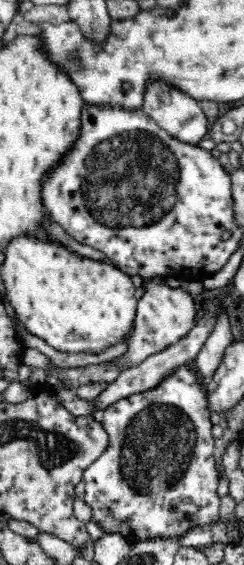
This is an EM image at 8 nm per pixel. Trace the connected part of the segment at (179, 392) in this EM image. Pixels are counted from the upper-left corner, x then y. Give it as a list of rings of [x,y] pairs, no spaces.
[[[186,363],[186,365],[180,365],[170,377],[166,377],[164,381],[151,387],[148,391],[130,395],[110,405],[99,417],[103,422],[104,430],[108,432],[110,445],[106,447],[106,451],[100,454],[100,457],[96,459],[92,465],[89,465],[83,471],[82,479],[79,485],[75,487],[75,495],[77,498],[82,499],[87,505],[90,505],[93,512],[93,519],[98,523],[104,533],[119,533],[131,542],[156,536],[162,536],[162,538],[176,538],[186,533],[186,531],[194,529],[194,527],[204,527],[204,525],[210,525],[210,523],[216,523],[216,521],[219,520],[221,498],[218,496],[218,483],[221,479],[221,475],[218,473],[218,470],[216,470],[214,462],[215,439],[212,437],[213,423],[210,420],[211,411],[208,408],[204,382],[205,381],[197,374],[194,363]]]

